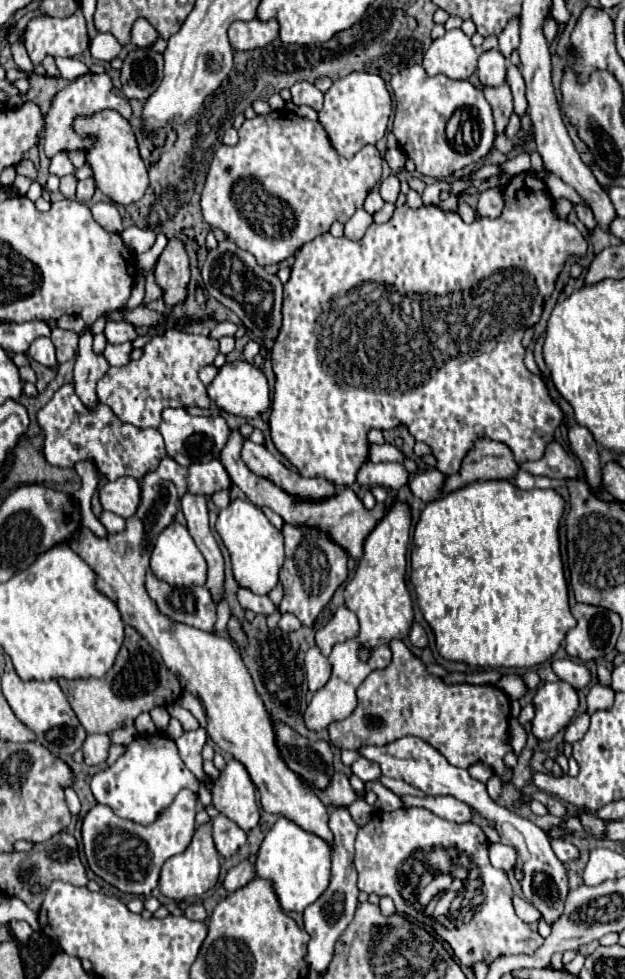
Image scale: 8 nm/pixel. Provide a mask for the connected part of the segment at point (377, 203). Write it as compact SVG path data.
M371 190L371 192L369 192L369 196L365 198L363 208L365 208L369 214L375 214L377 210L381 210L381 208L383 208L383 204L385 204L385 200L381 198L381 194L379 194L377 190Z

